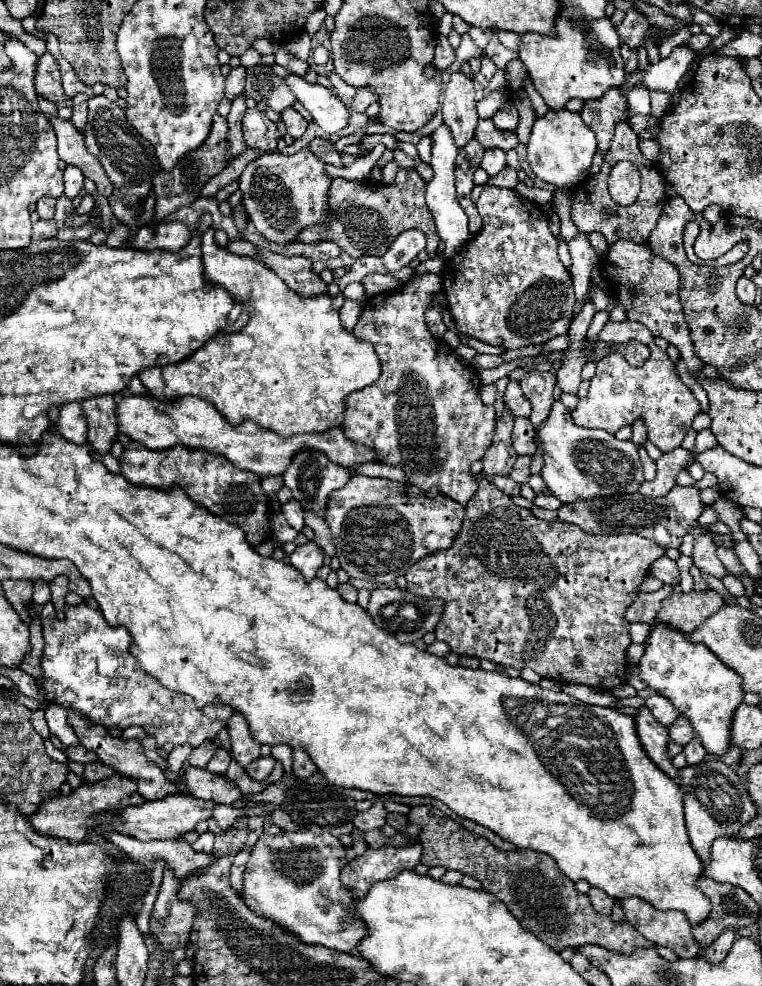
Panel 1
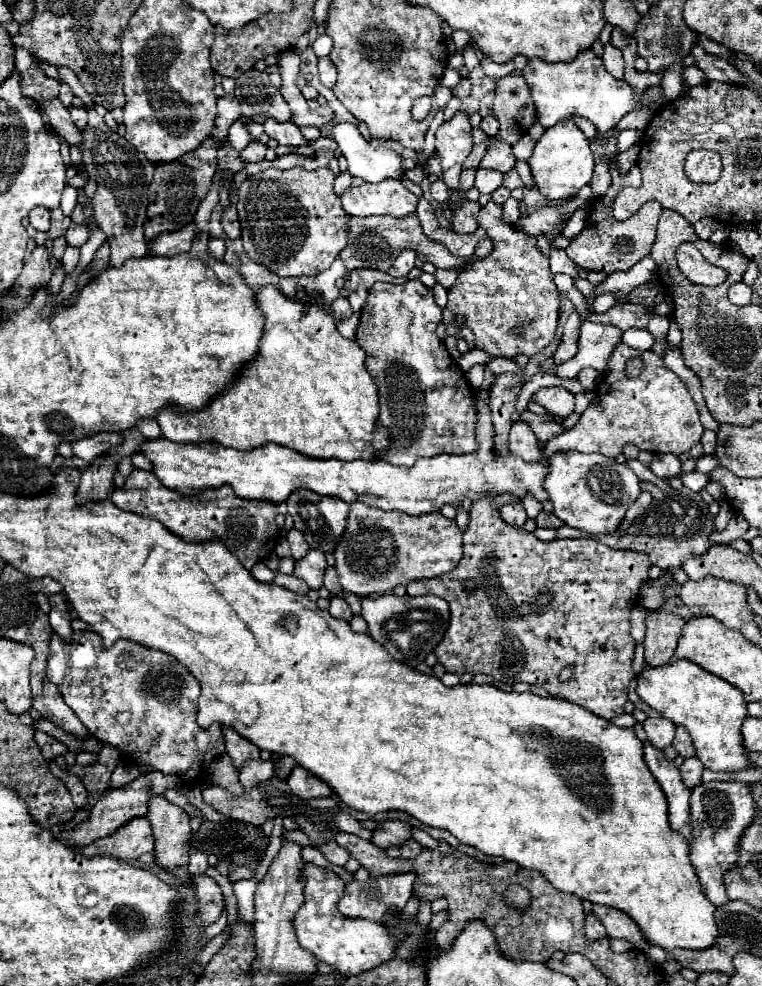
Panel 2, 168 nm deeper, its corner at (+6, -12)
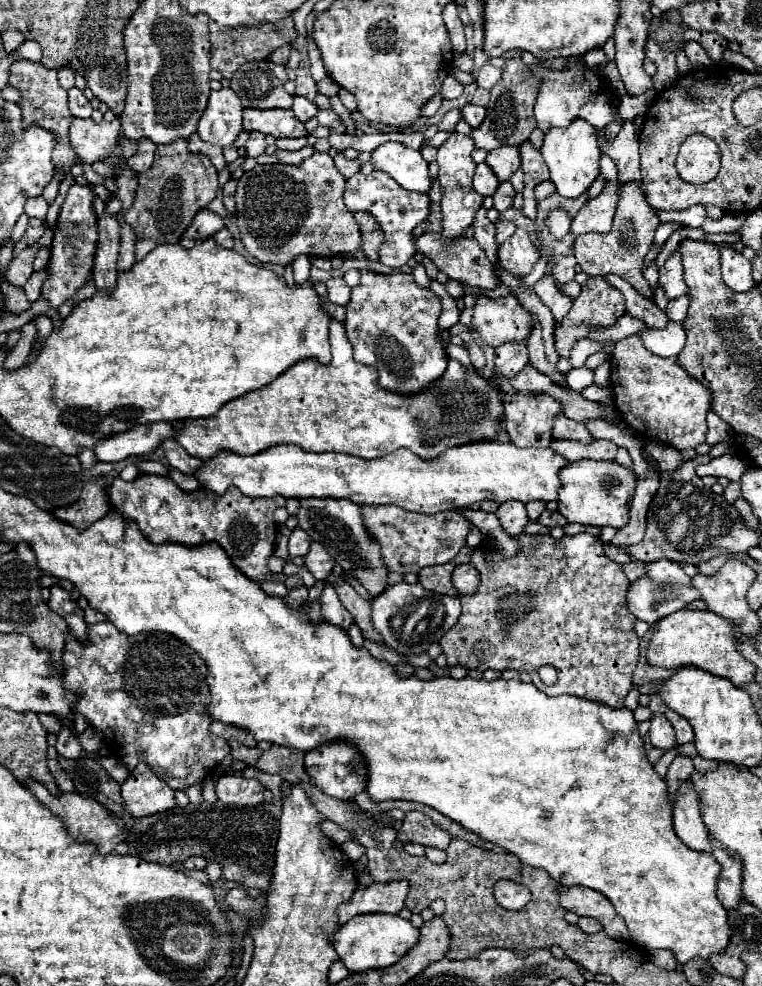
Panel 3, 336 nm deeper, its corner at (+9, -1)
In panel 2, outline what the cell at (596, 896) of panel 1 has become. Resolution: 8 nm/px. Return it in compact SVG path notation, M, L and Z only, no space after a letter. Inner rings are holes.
M589 914L589 916L587 916L587 920L585 920L585 936L587 936L589 940L607 938L607 932L605 932L603 924L601 924L593 914Z

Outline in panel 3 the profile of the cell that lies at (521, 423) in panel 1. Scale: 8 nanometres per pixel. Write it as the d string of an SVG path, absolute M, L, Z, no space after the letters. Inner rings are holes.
M504 395L506 429L512 443L518 447L548 447L552 439L552 419L558 413L562 413L562 409L550 395Z

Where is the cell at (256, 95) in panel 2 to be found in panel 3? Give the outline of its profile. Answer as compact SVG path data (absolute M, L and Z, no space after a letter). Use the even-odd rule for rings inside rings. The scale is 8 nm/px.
M264 61L248 63L240 67L232 79L230 87L238 93L242 107L258 107L258 109L290 109L292 95L284 91L280 79L276 79Z

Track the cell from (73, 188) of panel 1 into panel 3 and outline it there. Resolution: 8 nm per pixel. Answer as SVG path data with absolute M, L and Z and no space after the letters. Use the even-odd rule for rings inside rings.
M74 183L68 189L58 223L54 227L52 257L48 265L50 277L42 287L42 293L48 297L52 307L58 309L66 299L70 299L78 291L78 287L82 287L90 279L94 255L96 255L96 243L98 243L98 227L96 227L96 215L92 211L92 191L90 187L82 187Z

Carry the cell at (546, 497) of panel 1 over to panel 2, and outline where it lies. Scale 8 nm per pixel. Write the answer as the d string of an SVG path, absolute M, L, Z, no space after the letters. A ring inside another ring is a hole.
M541 512L539 518L537 518L537 526L539 528L561 528L563 522L557 520L555 514L549 514L549 512Z

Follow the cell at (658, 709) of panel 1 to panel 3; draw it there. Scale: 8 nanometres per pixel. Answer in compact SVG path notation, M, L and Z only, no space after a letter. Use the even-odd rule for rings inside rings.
M660 713L652 715L652 719L650 719L650 741L654 747L660 747L660 749L670 749L676 745L674 729L672 729L670 721Z

